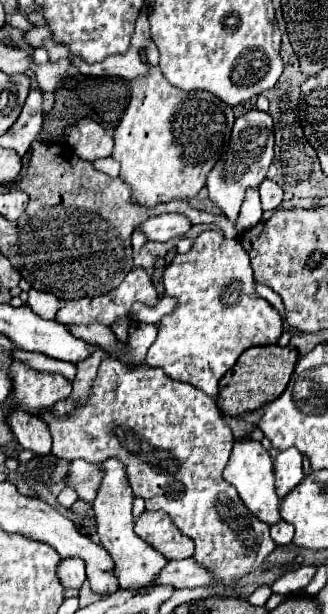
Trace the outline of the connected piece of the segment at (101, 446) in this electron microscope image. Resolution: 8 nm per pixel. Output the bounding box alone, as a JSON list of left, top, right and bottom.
[38,358,276,584]

